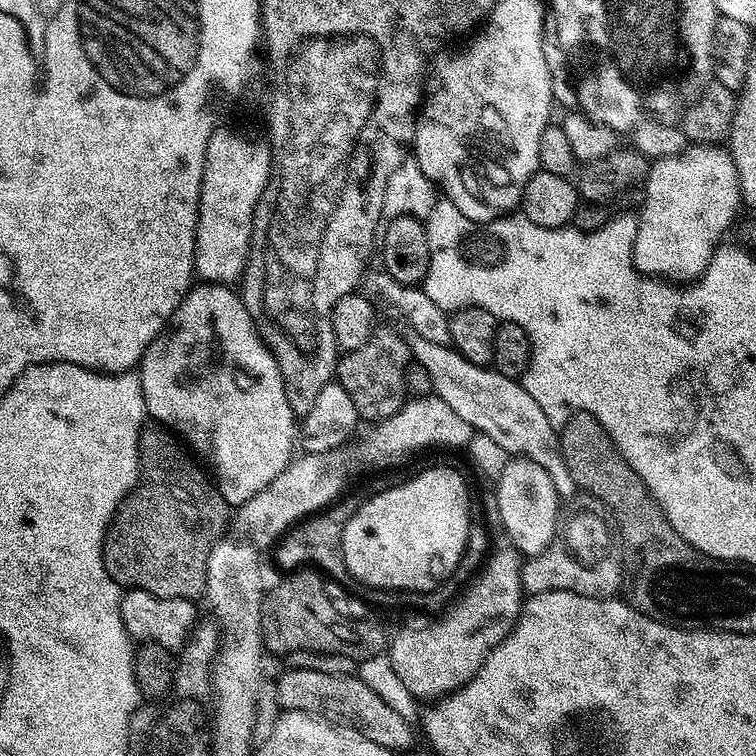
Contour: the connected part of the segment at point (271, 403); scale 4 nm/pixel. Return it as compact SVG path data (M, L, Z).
M207 282L189 288L178 310L174 310L171 327L144 351L138 375L147 415L151 419L153 416L157 425L183 438L197 457L205 456L224 501L229 506L239 506L270 486L292 463L292 447L298 444L298 420L286 398L284 379L274 354L256 331L243 299L231 291L231 287Z

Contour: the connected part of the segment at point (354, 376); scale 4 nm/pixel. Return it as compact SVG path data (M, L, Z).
M373 331L365 345L343 353L336 362L335 383L350 394L361 421L379 422L390 418L406 403L404 375L410 363L410 344L396 332Z

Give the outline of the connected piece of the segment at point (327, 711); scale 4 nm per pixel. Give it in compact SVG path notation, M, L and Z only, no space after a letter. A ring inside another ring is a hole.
M288 668L281 674L280 681L275 681L274 687L281 709L319 714L333 722L357 728L363 736L370 738L370 742L378 742L378 746L388 748L394 754L406 751L416 740L413 725L399 716L356 674L339 676L322 674L318 670Z

